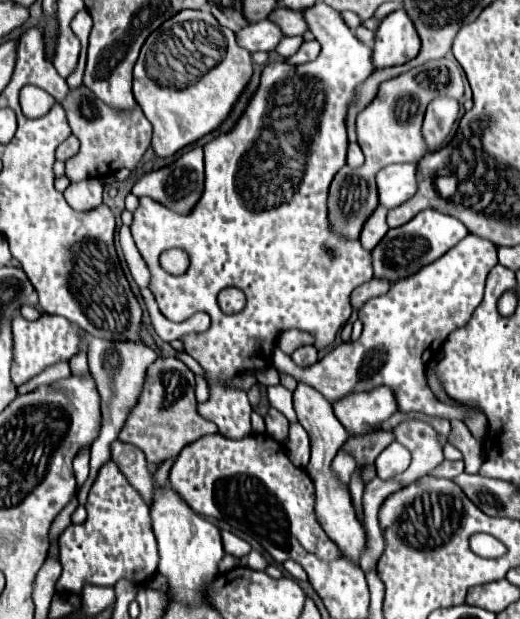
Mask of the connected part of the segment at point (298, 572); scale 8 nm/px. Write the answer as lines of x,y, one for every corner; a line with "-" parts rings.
285,561
283,567
285,567
285,571
287,571
293,579
297,579
297,581
307,581
307,573
305,573
305,569
301,569
299,563
295,563
295,561

